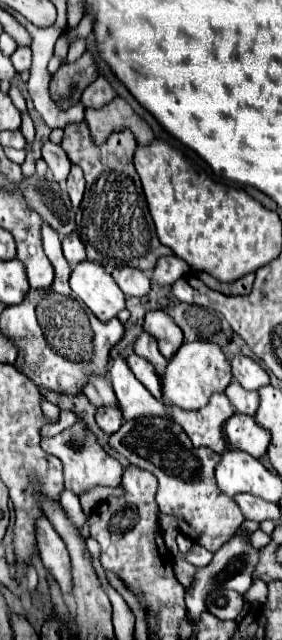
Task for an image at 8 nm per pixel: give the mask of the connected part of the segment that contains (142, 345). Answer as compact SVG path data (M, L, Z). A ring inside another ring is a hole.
M142 332L142 334L140 334L140 338L136 340L136 346L134 346L134 348L136 348L136 354L138 354L138 356L146 358L148 362L152 362L154 368L156 368L156 372L158 372L160 376L164 376L164 370L166 370L168 360L158 352L156 340L154 340L148 332Z

